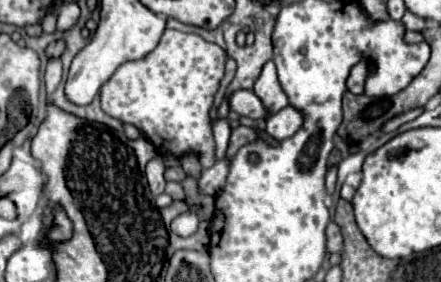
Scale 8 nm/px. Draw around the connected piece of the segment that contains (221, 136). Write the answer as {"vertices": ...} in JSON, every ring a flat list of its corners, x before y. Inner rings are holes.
{"vertices":[[226,118,218,120,214,124,214,140,216,140,216,160,222,160,226,154,226,146,228,146,228,138,230,138,230,124]]}

